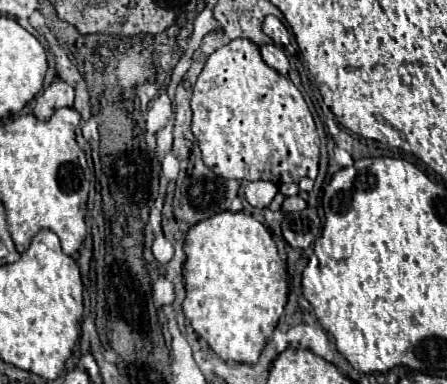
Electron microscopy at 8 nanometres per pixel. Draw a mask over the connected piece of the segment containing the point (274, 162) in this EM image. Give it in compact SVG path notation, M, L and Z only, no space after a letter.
M231 40L207 58L193 86L191 110L191 132L197 138L205 166L209 166L217 176L239 182L269 180L275 184L299 182L303 176L315 180L319 166L319 136L313 116L297 86L265 64L259 54L259 46L251 40Z

